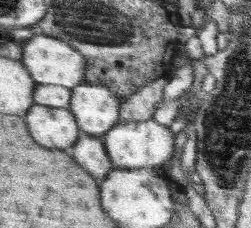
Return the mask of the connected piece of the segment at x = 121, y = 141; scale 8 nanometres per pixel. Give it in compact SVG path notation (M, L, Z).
M148 119L143 121L118 122L104 134L106 152L113 161L114 169L150 168L168 162L174 156L174 133L170 127Z

